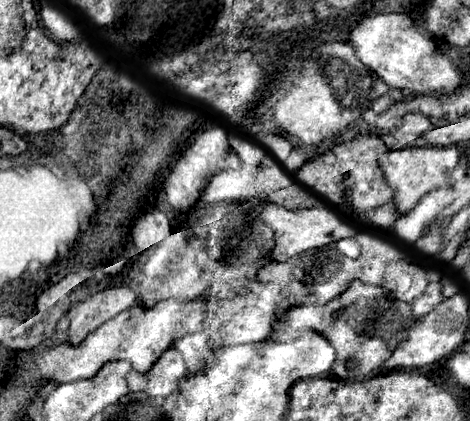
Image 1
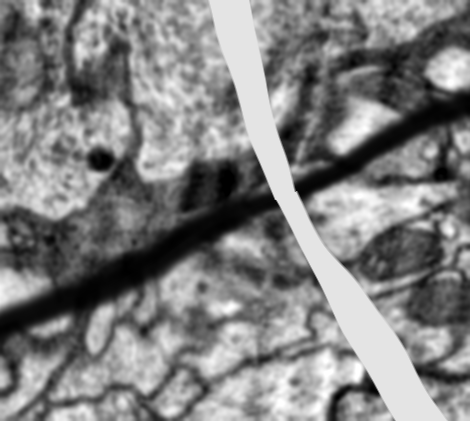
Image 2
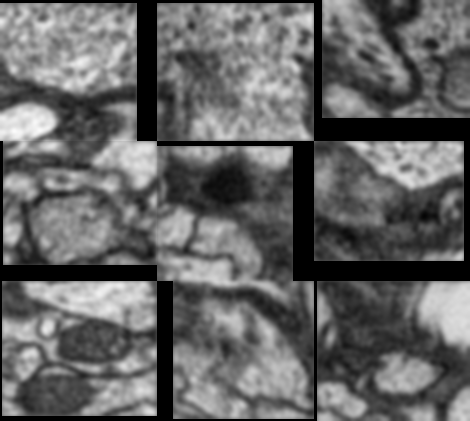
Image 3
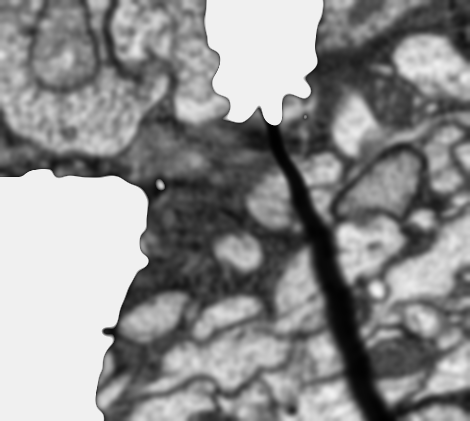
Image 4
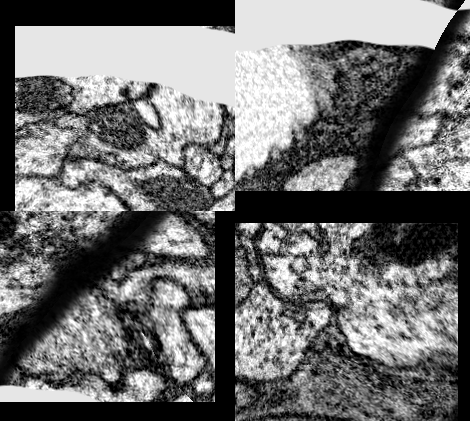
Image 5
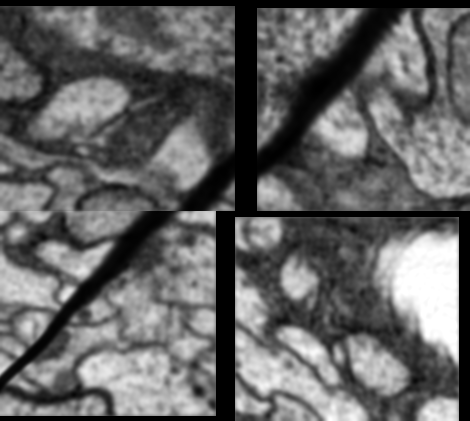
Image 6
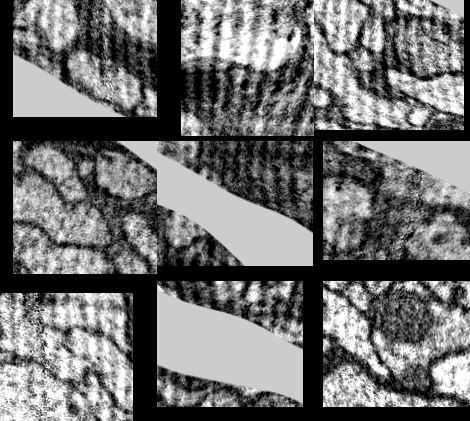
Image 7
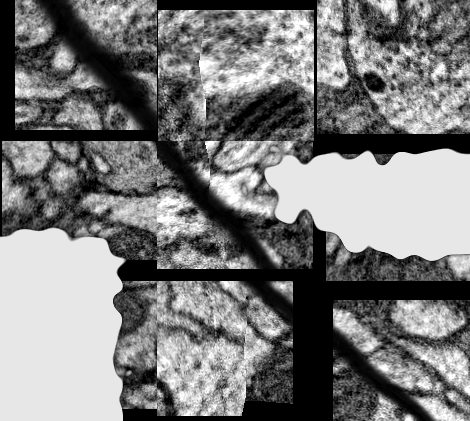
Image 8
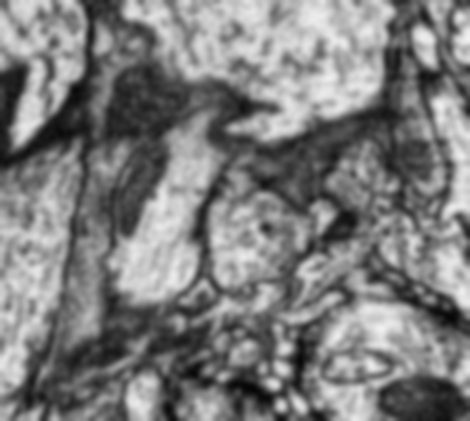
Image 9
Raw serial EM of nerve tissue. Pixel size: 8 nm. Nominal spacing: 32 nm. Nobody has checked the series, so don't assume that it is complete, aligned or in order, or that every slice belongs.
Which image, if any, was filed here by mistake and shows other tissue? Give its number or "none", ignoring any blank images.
9

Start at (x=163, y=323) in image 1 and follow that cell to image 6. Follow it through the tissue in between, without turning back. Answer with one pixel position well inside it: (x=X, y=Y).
(x=261, y=367)

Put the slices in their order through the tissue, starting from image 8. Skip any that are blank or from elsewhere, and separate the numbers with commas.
8, 2, 3, 7, 6, 4, 5, 1

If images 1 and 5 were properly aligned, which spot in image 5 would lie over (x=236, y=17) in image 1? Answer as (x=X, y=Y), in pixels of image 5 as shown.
(x=35, y=229)

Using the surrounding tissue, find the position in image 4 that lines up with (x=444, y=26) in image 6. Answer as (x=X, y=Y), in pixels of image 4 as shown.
(x=90, y=0)

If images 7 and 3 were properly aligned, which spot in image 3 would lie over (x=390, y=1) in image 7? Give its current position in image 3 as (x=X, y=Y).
(x=34, y=184)

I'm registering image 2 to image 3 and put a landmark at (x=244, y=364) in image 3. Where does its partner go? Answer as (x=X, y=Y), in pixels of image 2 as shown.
(x=226, y=280)

